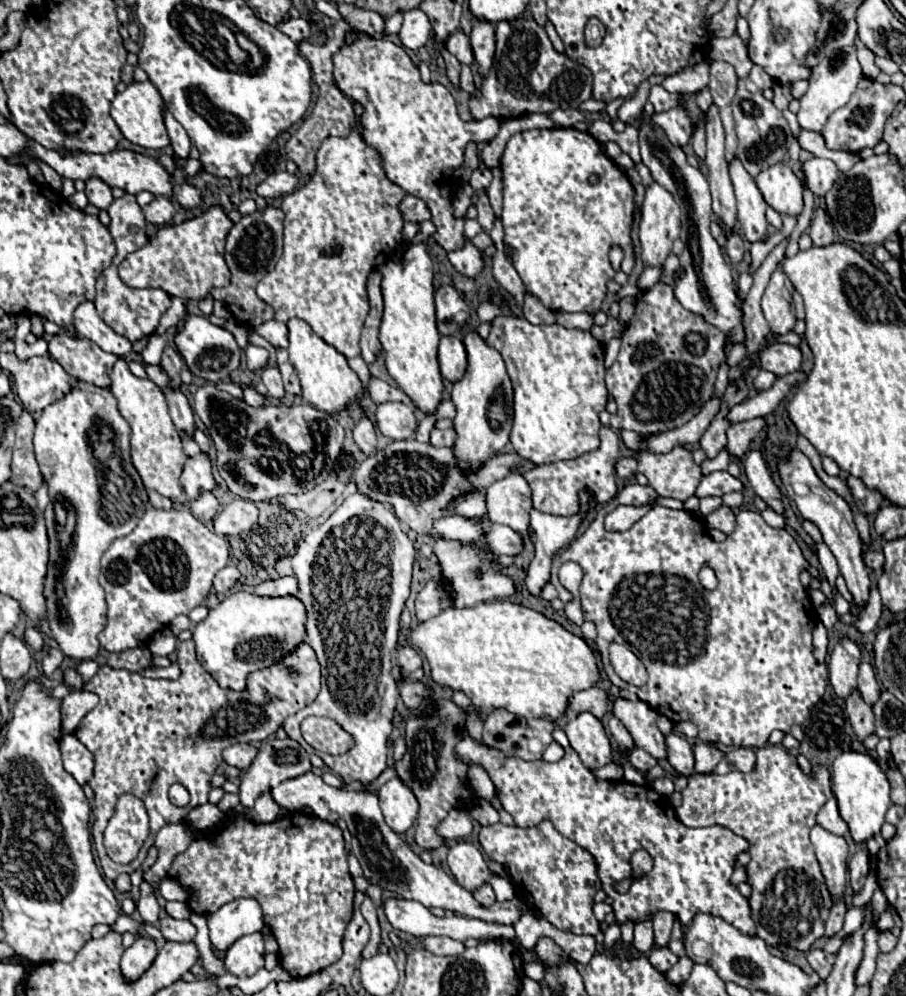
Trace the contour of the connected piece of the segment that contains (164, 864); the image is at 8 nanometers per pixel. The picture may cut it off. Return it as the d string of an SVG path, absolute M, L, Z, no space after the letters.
M186 824L181 825L165 825L156 835L154 847L158 849L158 859L156 863L144 873L144 879L150 881L154 887L160 885L162 877L166 875L166 871L170 869L172 859L176 857L176 853L182 853L193 838L202 837L202 832L194 828L194 833L185 833Z

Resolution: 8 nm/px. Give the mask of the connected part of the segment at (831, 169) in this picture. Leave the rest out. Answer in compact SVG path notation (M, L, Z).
M812 157L808 161L804 161L804 175L806 175L806 181L808 181L808 187L810 191L816 195L816 197L824 197L830 187L834 185L834 181L838 179L838 167L830 161L830 159L818 159L818 157Z

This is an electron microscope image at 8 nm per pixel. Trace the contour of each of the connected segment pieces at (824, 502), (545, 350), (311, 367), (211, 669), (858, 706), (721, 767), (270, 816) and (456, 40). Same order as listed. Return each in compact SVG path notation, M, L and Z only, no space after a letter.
M790 449L786 453L786 457L778 463L778 473L780 473L780 481L786 487L786 495L796 503L800 515L808 521L812 521L822 537L824 543L830 547L832 555L838 561L838 569L840 575L846 579L846 587L852 595L850 601L850 613L854 617L858 617L862 613L862 609L868 603L868 589L870 589L870 577L868 577L868 567L862 561L862 539L858 535L856 523L854 523L854 515L850 505L846 503L846 499L842 495L838 495L836 491L828 489L822 479L816 475L814 467L810 465L810 459L798 451L798 449Z
M514 313L498 315L490 325L492 329L486 345L494 347L502 355L514 387L514 427L510 433L514 451L536 465L546 465L554 461L576 459L582 453L598 449L598 429L602 427L598 415L608 403L608 391L604 385L604 345L596 341L590 331L566 329L558 323L532 325Z
M292 317L286 323L286 327L288 327L288 339L290 339L290 347L288 347L290 363L300 377L304 401L308 401L310 405L314 405L320 411L338 413L348 403L352 403L358 395L362 395L362 383L360 383L358 375L350 369L348 359L340 351L336 351L322 337L318 337L312 331L312 327L298 317Z
M248 591L228 595L192 631L202 667L218 681L220 687L232 691L244 691L246 677L252 671L260 671L282 661L288 653L302 645L304 635L306 609L298 597L260 597Z
M858 689L846 701L846 713L848 713L850 725L852 725L858 741L864 741L868 735L874 733L874 713L872 713L872 707L866 707L864 699L858 695Z
M740 747L740 749L734 749L734 751L728 751L724 755L724 759L716 765L716 773L730 773L732 769L736 771L742 771L742 773L750 773L754 771L756 767L756 753L754 749L748 749L748 747Z
M270 791L262 793L262 795L256 799L254 807L250 809L250 815L252 815L252 819L258 821L258 823L268 823L268 821L274 821L274 819L276 819L276 815L278 815L278 805L276 805L276 801L272 799Z
M454 33L452 37L446 39L446 51L450 51L460 63L472 65L474 63L474 53L470 47L470 39L464 33Z

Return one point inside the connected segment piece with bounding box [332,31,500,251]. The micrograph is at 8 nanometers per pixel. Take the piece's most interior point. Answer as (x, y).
(413, 125)

